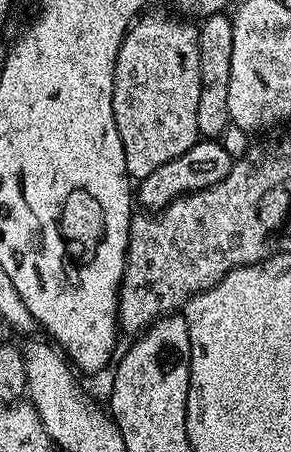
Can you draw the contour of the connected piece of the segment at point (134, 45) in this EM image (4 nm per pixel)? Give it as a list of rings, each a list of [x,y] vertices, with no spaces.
[[[179,17],[143,18],[133,21],[124,35],[112,81],[114,124],[122,140],[122,152],[126,152],[126,168],[132,180],[150,176],[154,168],[162,168],[162,164],[182,156],[182,152],[189,150],[201,137],[198,128],[198,29],[191,21]]]

